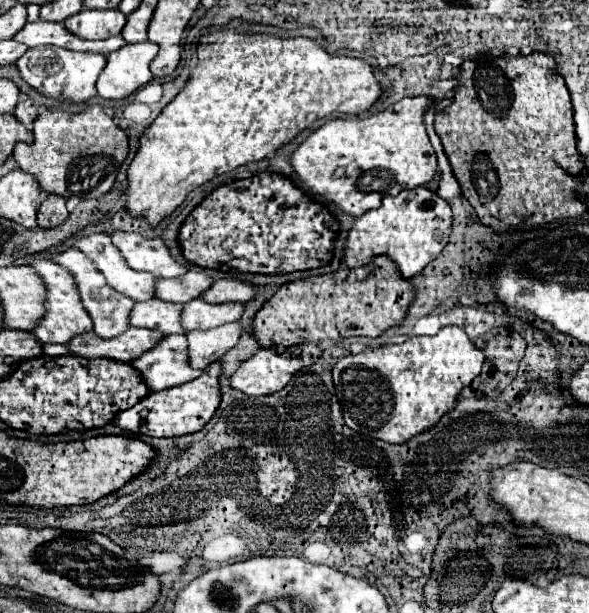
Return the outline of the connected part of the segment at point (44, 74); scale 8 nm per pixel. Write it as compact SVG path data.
M38 46L28 48L26 54L16 62L16 68L22 80L34 88L38 94L72 104L84 104L96 96L96 78L106 66L106 56L90 54L90 52L72 52L66 48L54 46Z

